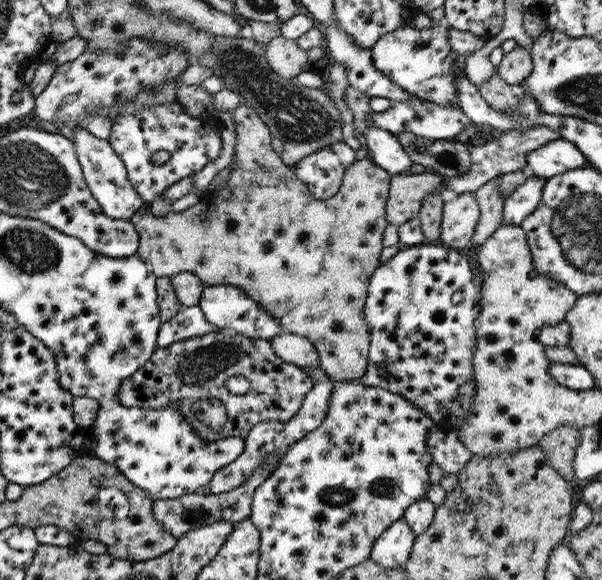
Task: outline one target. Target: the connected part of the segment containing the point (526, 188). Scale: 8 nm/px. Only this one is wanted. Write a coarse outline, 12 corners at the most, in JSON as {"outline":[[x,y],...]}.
{"outline":[[531,175],[503,206],[518,226],[540,204],[546,178]]}

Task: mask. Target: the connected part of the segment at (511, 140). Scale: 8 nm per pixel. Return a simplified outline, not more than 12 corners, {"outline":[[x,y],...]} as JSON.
{"outline":[[547,126],[505,131],[470,145],[469,171],[444,180],[459,194],[522,171],[528,156],[560,139]]}

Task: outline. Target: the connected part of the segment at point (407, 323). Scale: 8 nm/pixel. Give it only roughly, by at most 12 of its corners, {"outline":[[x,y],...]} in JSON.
{"outline":[[399,250],[372,273],[358,383],[434,422],[474,397],[468,256]]}

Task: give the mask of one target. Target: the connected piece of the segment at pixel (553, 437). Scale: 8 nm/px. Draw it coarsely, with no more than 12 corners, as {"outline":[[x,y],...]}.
{"outline":[[560,426],[539,440],[547,462],[564,480],[581,432]]}

